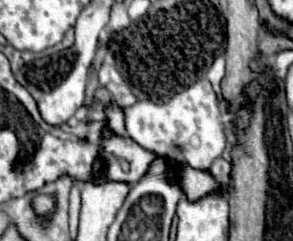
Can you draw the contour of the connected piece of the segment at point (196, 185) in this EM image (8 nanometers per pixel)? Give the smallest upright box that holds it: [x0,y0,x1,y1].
[181,165,217,199]

